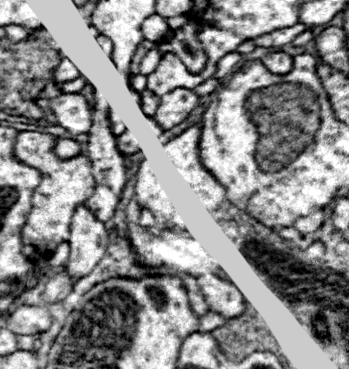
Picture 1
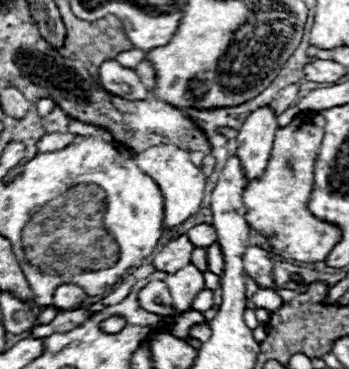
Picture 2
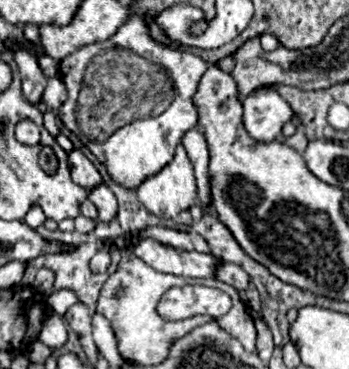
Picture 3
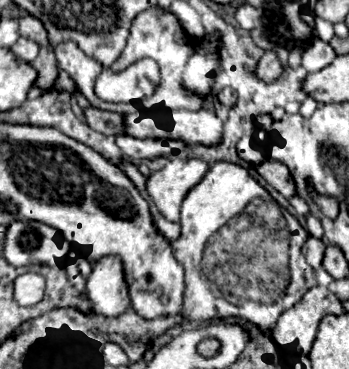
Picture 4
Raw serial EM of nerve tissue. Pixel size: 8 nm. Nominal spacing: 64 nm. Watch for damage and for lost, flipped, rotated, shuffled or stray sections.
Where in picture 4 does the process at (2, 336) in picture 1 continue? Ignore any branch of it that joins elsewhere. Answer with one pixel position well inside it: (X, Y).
(24, 48)

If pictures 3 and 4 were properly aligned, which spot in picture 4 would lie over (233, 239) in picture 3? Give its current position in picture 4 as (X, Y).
(102, 158)

